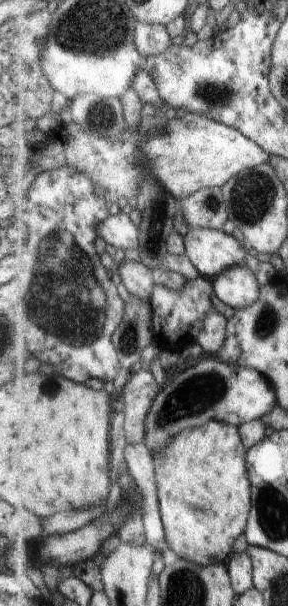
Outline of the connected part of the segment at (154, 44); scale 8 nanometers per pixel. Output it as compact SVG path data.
M138 23L136 41L140 51L149 59L152 56L166 53L172 47L171 33L164 24Z

